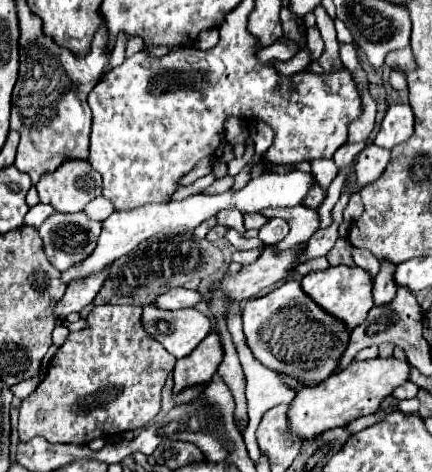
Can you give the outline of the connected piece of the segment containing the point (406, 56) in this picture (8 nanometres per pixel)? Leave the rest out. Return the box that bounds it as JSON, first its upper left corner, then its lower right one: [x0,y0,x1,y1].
[386,48,416,72]

